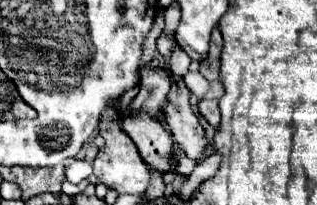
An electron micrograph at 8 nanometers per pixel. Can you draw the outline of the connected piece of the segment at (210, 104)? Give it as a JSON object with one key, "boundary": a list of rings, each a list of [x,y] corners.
{"boundary":[[[201,99],[199,101],[199,113],[207,119],[207,123],[211,127],[217,127],[221,117],[219,117],[219,107],[217,107],[217,101],[215,99]]]}

